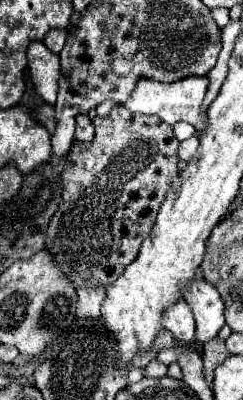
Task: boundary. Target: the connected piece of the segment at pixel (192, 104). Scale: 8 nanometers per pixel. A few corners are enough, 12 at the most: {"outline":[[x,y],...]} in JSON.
{"outline":[[207,77],[175,83],[139,81],[125,103],[101,103],[97,115],[127,107],[159,115],[163,123],[187,121],[205,131],[201,103]]}

